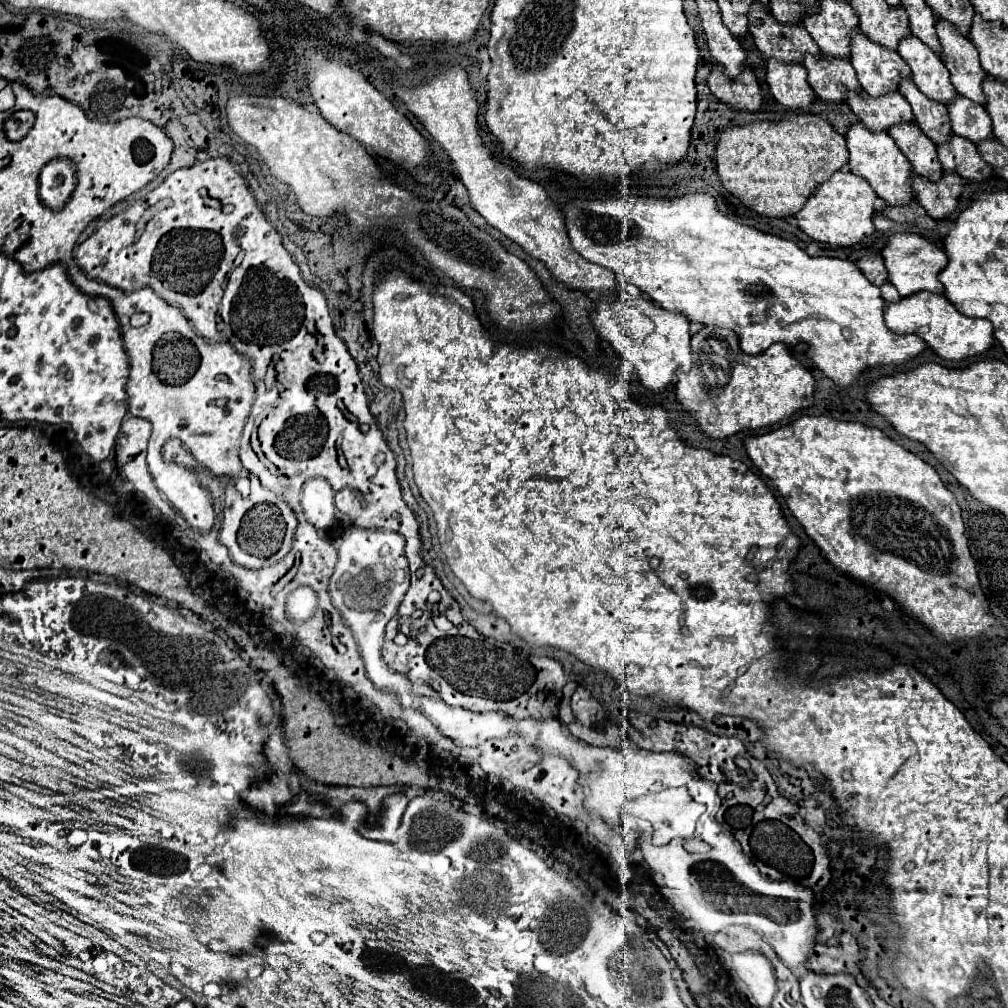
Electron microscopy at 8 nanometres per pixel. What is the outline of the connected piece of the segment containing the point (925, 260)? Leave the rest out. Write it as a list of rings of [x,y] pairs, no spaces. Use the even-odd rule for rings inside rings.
[[[913,232],[891,234],[881,256],[883,256],[887,272],[889,272],[889,282],[897,288],[899,294],[909,296],[909,294],[915,294],[917,290],[929,290],[929,292],[937,292],[937,294],[943,292],[941,282],[937,280],[937,274],[941,272],[941,266],[945,266],[947,258],[945,258],[945,252],[939,250],[927,238],[913,234]]]

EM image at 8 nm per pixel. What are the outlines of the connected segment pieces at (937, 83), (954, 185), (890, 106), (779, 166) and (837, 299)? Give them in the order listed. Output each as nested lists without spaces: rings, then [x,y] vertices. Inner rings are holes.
[[[911,32],[899,42],[897,46],[901,58],[905,58],[905,62],[911,68],[911,76],[917,84],[917,88],[937,100],[937,102],[951,102],[955,98],[955,88],[949,82],[949,70],[945,68],[945,64],[941,62],[941,58],[927,46],[923,44],[917,36],[913,36]]]
[[[913,172],[911,188],[917,202],[929,212],[929,216],[939,220],[949,216],[957,208],[957,198],[963,190],[963,180],[957,172],[943,172],[941,180],[937,182]]]
[[[847,92],[847,104],[871,130],[887,130],[889,124],[913,120],[913,110],[905,96],[899,92],[887,92],[881,96],[869,96],[865,92]]]
[[[785,112],[779,120],[763,120],[751,122],[747,126],[729,126],[721,130],[715,150],[717,172],[721,184],[737,196],[745,206],[755,210],[757,214],[783,218],[789,214],[797,214],[797,210],[805,204],[815,186],[819,186],[831,172],[837,172],[843,164],[847,164],[845,138],[819,114],[811,112]]]
[[[689,192],[685,196],[679,198],[651,198],[651,196],[633,196],[629,194],[621,194],[620,200],[579,200],[579,202],[567,202],[561,208],[563,216],[565,216],[565,228],[567,234],[571,238],[571,246],[589,262],[595,262],[603,268],[609,268],[615,272],[617,282],[621,284],[635,284],[637,288],[641,288],[647,296],[651,296],[655,302],[659,302],[661,306],[667,306],[667,310],[677,310],[683,312],[689,322],[699,322],[703,326],[721,326],[721,328],[729,328],[733,332],[737,332],[739,342],[741,342],[741,350],[747,354],[759,354],[763,350],[767,350],[773,342],[785,342],[787,346],[795,346],[799,342],[807,342],[809,344],[809,358],[837,384],[841,386],[849,386],[853,384],[853,380],[857,378],[857,374],[861,370],[865,370],[867,366],[879,366],[879,364],[903,364],[911,358],[915,358],[923,348],[925,342],[917,336],[917,334],[897,334],[893,330],[889,330],[883,322],[883,306],[885,300],[881,298],[881,292],[877,286],[873,286],[865,274],[861,274],[861,270],[855,266],[855,262],[845,260],[845,258],[827,258],[827,256],[809,256],[803,248],[799,248],[795,242],[791,240],[783,240],[779,236],[773,234],[765,234],[753,226],[745,226],[729,216],[725,216],[717,204],[713,194],[709,192]]]

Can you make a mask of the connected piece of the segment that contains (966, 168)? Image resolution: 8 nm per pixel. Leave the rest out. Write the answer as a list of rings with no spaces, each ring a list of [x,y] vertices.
[[[957,134],[949,136],[949,142],[937,144],[939,162],[945,170],[957,170],[967,180],[985,180],[991,174],[991,166],[981,158],[977,146]]]

